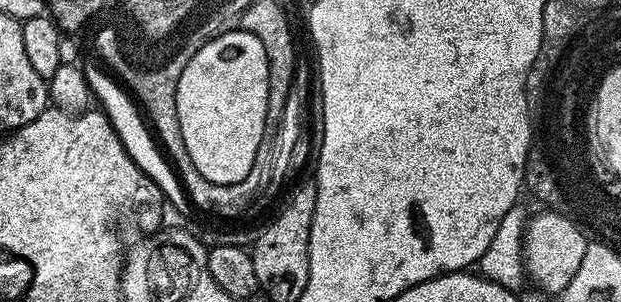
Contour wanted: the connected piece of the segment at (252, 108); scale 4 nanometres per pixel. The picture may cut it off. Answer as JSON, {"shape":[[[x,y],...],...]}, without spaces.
{"shape":[[[239,28],[214,34],[203,42],[176,84],[176,116],[180,136],[196,172],[217,186],[236,184],[248,176],[256,150],[264,142],[268,111],[268,59],[260,40]]]}

